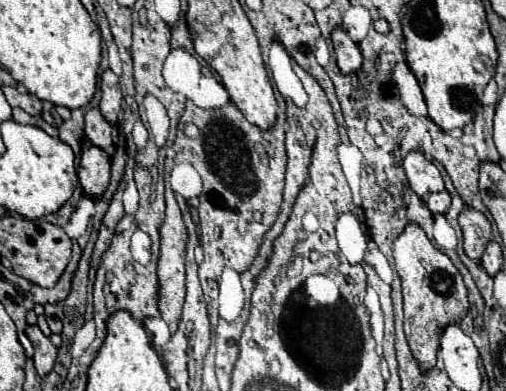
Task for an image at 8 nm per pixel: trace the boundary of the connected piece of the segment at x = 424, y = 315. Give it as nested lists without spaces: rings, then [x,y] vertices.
[[[416,223],[406,225],[404,233],[400,233],[400,237],[394,241],[394,265],[402,281],[404,333],[422,371],[426,371],[436,365],[438,341],[444,327],[450,323],[460,323],[460,319],[466,315],[470,307],[468,293],[462,275],[450,257],[436,249],[426,237],[424,229],[420,229]]]

